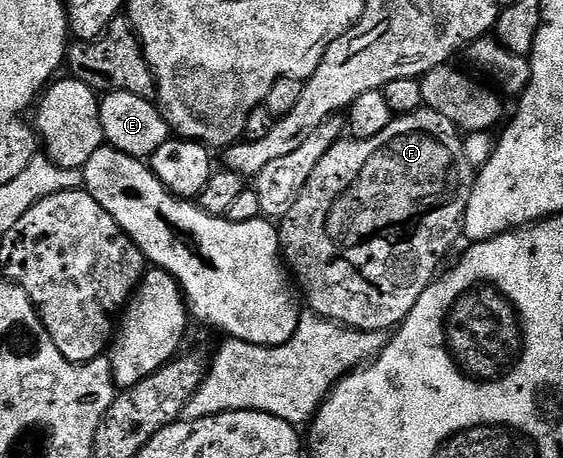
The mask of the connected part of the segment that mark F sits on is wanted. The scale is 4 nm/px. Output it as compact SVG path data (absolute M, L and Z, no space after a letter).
M422 108L413 114L394 117L393 122L387 124L387 128L383 128L383 132L379 132L379 136L370 138L349 136L338 142L329 151L329 155L322 160L319 168L315 168L311 180L307 180L307 184L303 188L299 200L295 200L291 212L287 212L287 216L280 219L279 222L284 265L291 271L307 306L307 301L309 301L308 309L312 313L329 322L337 322L340 326L350 330L389 332L404 322L411 312L411 308L415 308L415 304L419 304L419 296L423 296L425 289L438 277L439 271L442 269L441 261L448 256L449 249L457 242L457 237L460 239L463 234L467 200L471 200L473 191L475 166L469 163L469 154L465 151L465 142L461 138L464 138L462 131L458 130L455 124L451 124L451 120L447 120L447 116L439 116L439 112Z

